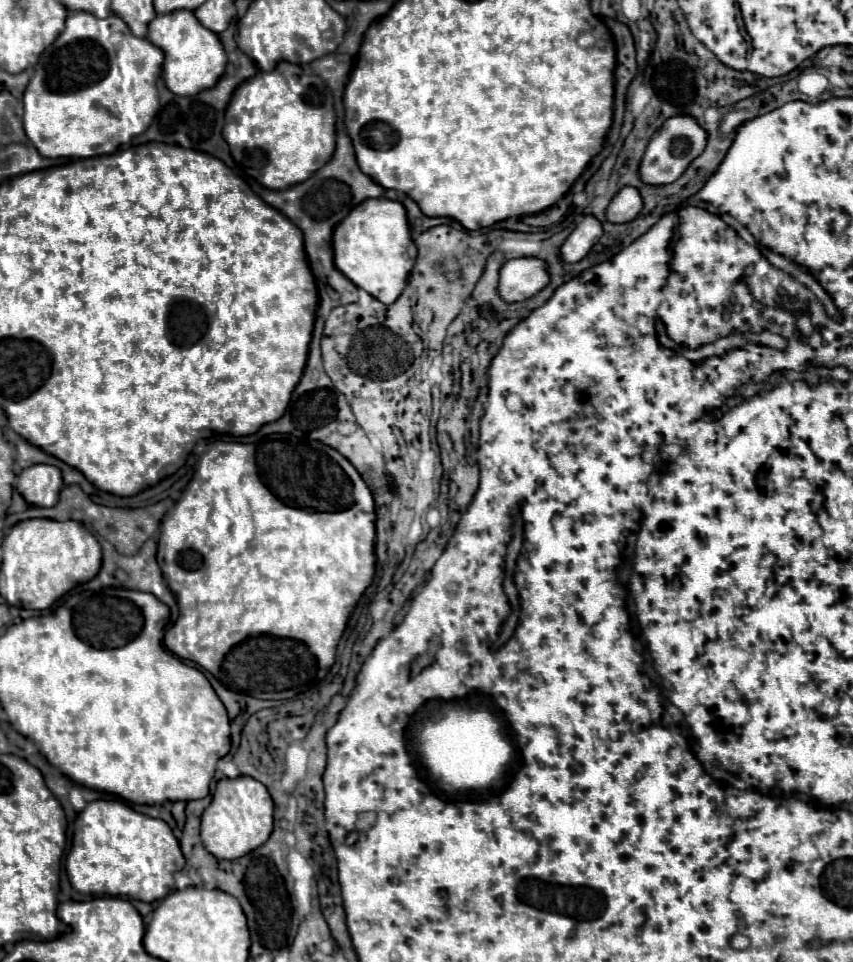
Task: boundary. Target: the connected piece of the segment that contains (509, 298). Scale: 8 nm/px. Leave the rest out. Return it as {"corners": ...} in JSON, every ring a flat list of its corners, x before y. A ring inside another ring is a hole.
{"corners":[[535,257,509,259,499,271,499,297,505,303,515,303,539,293,549,283,549,275,543,265,545,263]]}

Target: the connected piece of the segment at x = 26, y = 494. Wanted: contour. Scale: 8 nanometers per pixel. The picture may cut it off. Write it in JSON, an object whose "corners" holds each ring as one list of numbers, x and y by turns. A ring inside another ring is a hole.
{"corners":[[31,465,17,479,17,491,35,507,53,507,59,501,61,487,61,471,53,465]]}

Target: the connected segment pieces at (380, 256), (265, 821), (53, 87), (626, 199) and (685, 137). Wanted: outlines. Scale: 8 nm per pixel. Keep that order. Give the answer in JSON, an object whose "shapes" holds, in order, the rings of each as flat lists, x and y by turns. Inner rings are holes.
{"shapes":[[[385,197,363,201,339,223,333,233,333,251,337,269,385,305,391,305,401,295,417,259,405,207]],[[253,777,221,779,201,819,205,849,217,859,239,859,267,841,273,831,273,799,265,785]],[[71,13,63,33,39,57,33,79,25,89,23,125,29,141,43,157,97,157,115,153,119,145,141,135,159,111,157,77,161,73,163,51,147,39,135,37,127,23,109,15,107,19,91,17,91,13]],[[623,187,609,203,605,215,609,223,629,223,633,221,643,207,643,199,635,187]],[[671,117,663,123,663,127,653,133,645,155,639,165,639,177,645,185,669,185,677,181,687,165,703,153,707,145,707,133,699,127,699,123,693,117]]]}

